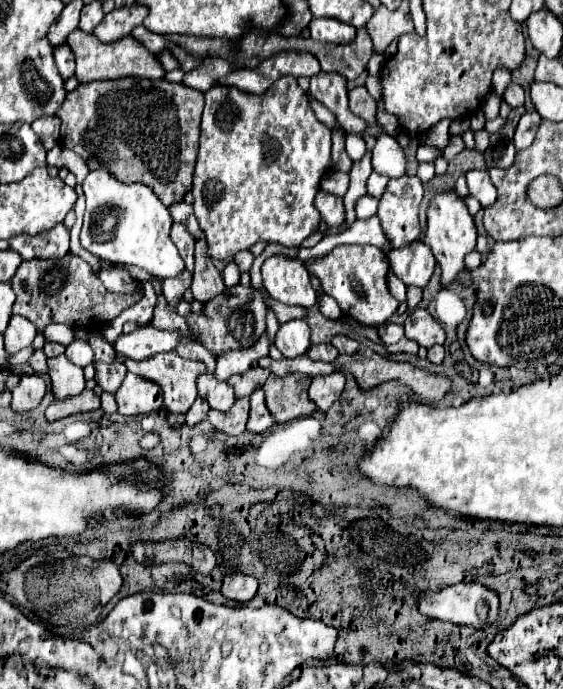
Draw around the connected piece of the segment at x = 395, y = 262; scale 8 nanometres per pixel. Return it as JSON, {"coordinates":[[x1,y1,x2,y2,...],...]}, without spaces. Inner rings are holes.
{"coordinates":[[416,240,416,242,410,242,408,246,396,248,392,252,390,264,392,264,396,276,406,286,424,288,434,272,436,260,432,258,432,254,428,254,428,246,424,246,424,242,420,242,420,240]]}

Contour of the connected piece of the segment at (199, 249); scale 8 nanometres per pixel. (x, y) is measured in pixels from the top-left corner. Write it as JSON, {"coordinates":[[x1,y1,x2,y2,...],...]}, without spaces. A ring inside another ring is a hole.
{"coordinates":[[198,240,196,242,196,252,194,252,192,286,190,286,190,290,194,294,194,300,198,300,202,304,224,292,222,274,216,270,216,266,214,266,212,258,208,258,206,250,208,250,206,242]]}

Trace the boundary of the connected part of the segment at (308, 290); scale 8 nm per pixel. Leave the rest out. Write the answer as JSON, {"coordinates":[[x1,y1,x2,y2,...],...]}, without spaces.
{"coordinates":[[274,254,262,264,262,280,268,294,282,304,302,308,312,308,316,304,316,290,310,284,310,276,302,260]]}

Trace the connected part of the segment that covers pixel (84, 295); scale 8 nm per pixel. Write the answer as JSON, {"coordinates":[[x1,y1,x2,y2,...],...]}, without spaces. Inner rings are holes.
{"coordinates":[[70,252,64,258,56,260,28,260,22,262,12,278,12,288,16,292,16,302,12,312,28,318,38,334,44,332,50,324,66,324,70,328,84,328,90,324,106,324,114,320,122,310,136,304,136,298,124,298,120,294,108,294,98,276,92,274,90,266,72,256]]}

